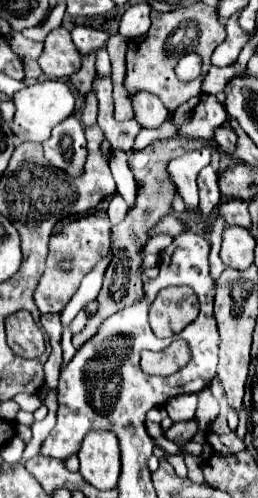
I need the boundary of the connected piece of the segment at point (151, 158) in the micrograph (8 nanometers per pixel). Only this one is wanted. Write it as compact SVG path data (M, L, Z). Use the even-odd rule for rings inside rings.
M176 135L176 137L170 137L170 139L158 139L154 141L152 145L144 147L142 151L132 151L130 153L130 159L128 159L128 165L134 173L134 177L138 181L142 181L142 187L138 189L138 199L136 199L136 205L128 211L126 219L116 225L112 229L112 237L114 237L114 245L112 245L112 263L110 267L106 269L106 275L104 275L104 285L100 289L100 295L98 295L98 311L96 315L90 317L88 325L74 335L72 343L76 349L80 349L84 345L84 341L88 341L96 331L98 327L102 325L102 321L110 315L114 315L116 311L122 311L124 307L140 301L144 297L144 289L142 289L142 271L140 271L140 249L142 245L146 243L148 239L148 231L170 211L170 203L172 199L176 197L176 187L174 183L170 181L168 173L166 173L166 167L168 163L182 155L184 151L194 151L203 147L212 147L214 150L217 148L215 139L202 140L202 139L184 139L182 135Z

